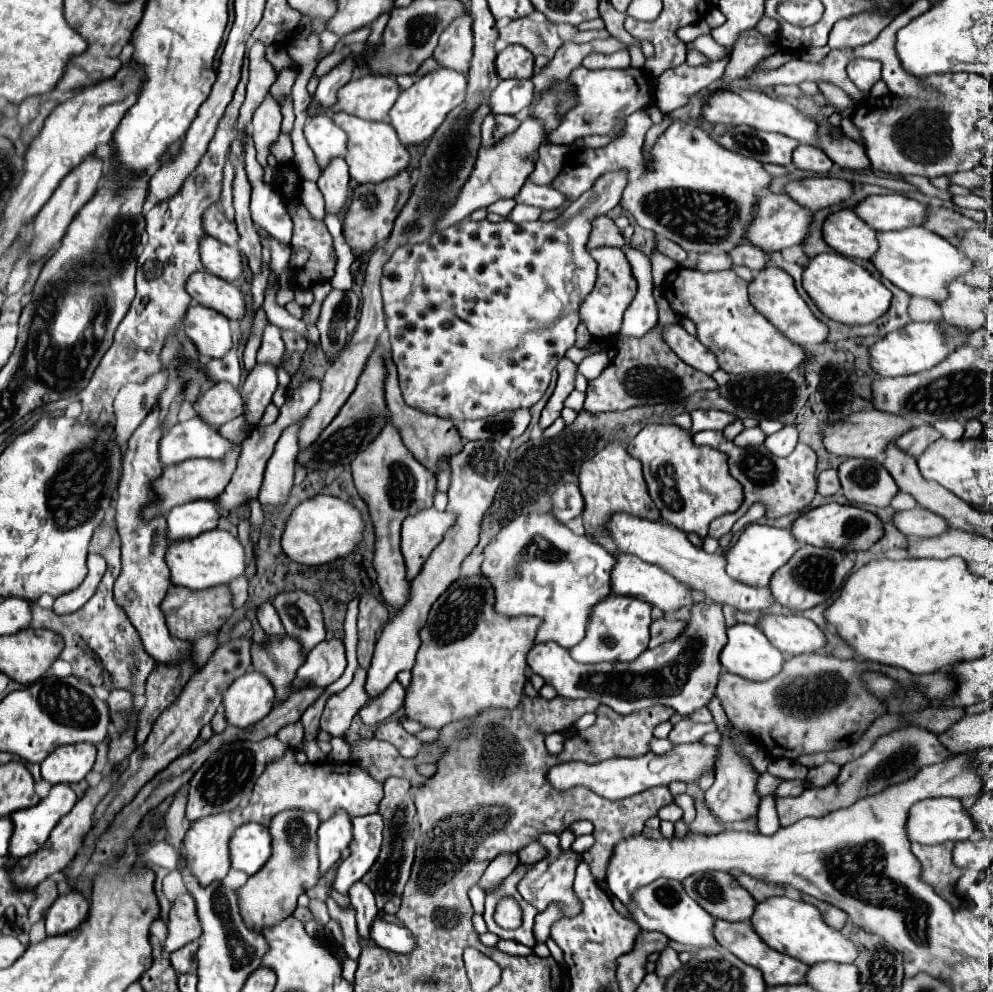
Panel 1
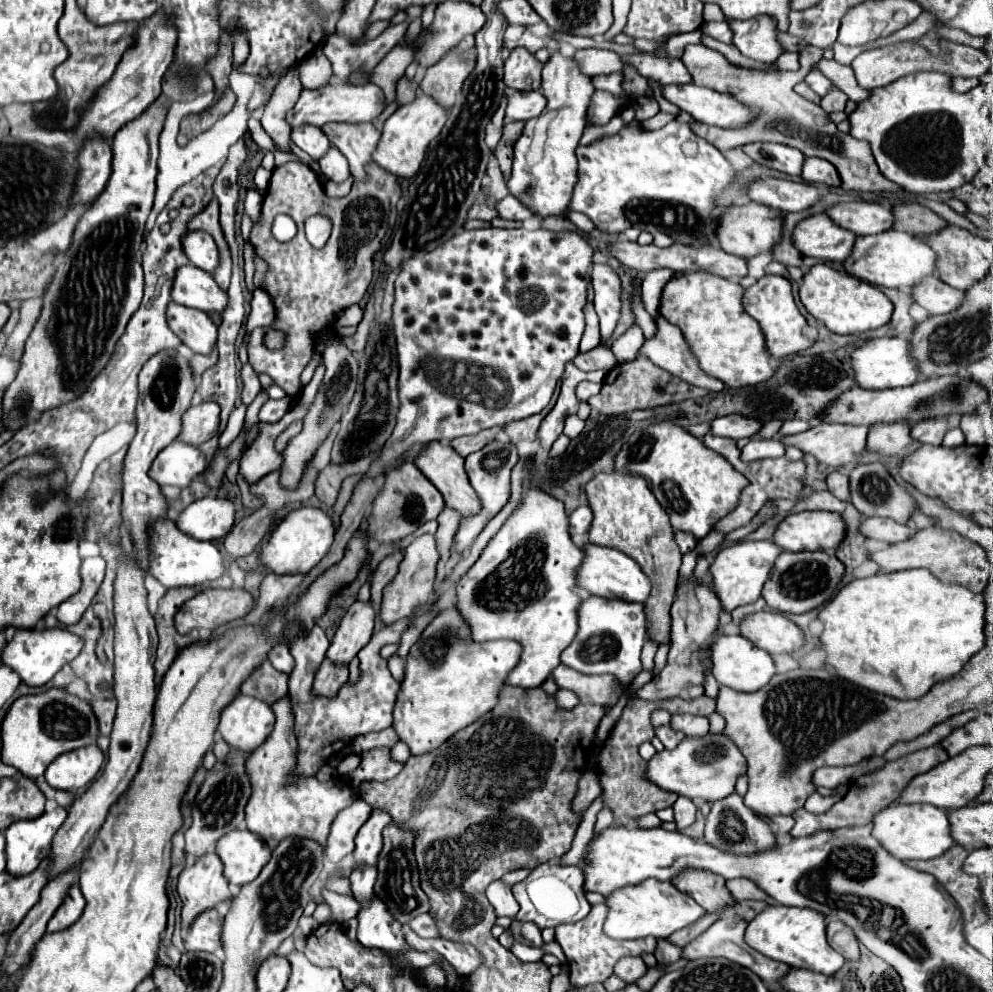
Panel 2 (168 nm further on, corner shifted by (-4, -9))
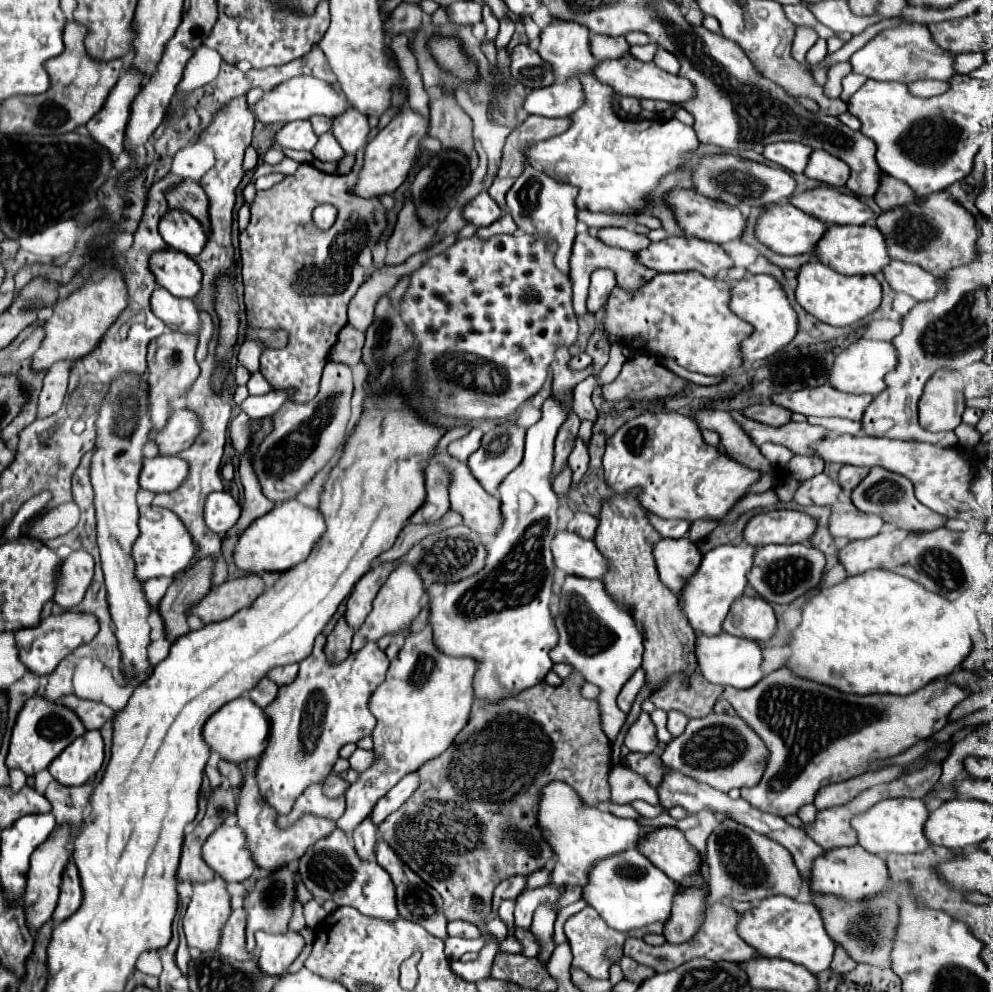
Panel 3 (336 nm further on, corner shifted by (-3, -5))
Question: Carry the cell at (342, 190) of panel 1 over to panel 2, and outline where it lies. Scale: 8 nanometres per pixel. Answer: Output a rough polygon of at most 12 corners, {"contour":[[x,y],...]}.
{"contour":[[330,147],[318,159],[326,179],[344,181],[350,175],[340,149]]}

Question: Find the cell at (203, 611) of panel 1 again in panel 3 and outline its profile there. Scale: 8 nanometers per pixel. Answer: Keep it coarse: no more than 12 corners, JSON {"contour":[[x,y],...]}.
{"contour":[[243,575],[191,607],[203,623],[223,621],[265,591],[259,575]]}

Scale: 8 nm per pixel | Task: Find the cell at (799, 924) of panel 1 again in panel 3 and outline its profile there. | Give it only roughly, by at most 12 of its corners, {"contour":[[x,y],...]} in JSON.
{"contour":[[785,895],[737,923],[765,957],[829,969],[835,941],[813,903]]}

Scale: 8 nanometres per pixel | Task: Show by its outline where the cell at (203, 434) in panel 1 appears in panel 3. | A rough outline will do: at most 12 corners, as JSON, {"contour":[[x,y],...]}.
{"contour":[[179,455],[143,461],[139,483],[153,493],[175,491],[189,475]]}

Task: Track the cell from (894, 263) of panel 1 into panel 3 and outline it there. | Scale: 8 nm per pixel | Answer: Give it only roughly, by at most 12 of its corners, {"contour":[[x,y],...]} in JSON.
{"contour":[[831,225],[813,251],[843,275],[893,261],[875,225]]}

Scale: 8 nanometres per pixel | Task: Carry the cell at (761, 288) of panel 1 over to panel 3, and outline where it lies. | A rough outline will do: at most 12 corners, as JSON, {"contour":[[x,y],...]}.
{"contour":[[773,275],[735,283],[731,311],[755,327],[741,343],[759,361],[797,335],[797,313]]}

